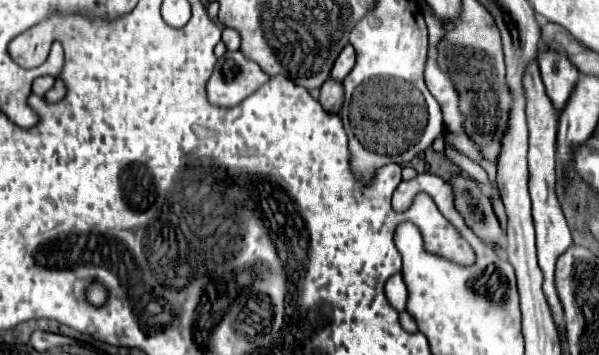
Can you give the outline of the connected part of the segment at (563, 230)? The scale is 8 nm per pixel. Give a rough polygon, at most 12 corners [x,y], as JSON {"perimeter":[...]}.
{"perimeter":[[526,79],[528,173],[538,263],[554,323],[556,259],[572,245],[556,183],[558,115],[540,79]]}

